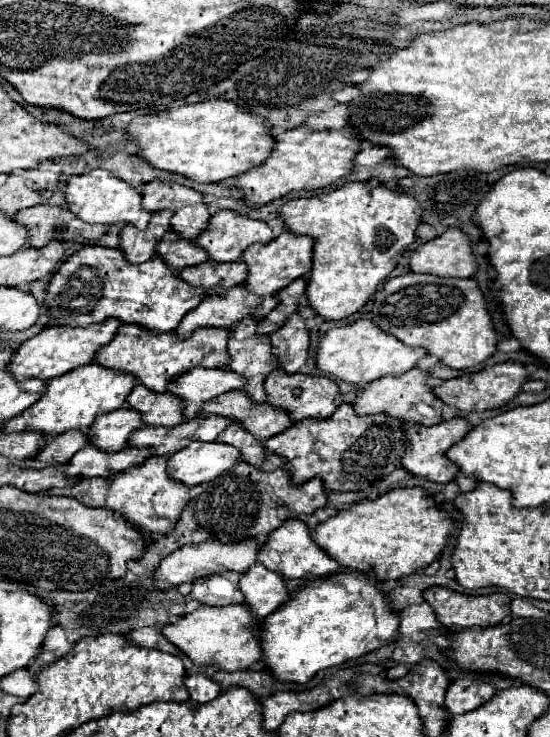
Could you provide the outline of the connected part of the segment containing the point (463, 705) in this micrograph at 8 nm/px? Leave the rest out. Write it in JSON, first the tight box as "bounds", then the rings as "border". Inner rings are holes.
{"bounds":[445,676,493,714],"border":[[[463,676],[449,684],[445,694],[445,708],[449,714],[467,714],[493,696],[493,686],[479,676]]]}

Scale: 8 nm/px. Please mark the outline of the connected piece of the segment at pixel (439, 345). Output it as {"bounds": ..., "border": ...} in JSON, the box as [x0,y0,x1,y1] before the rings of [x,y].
{"bounds":[369,272,497,370],"border":[[[413,272],[391,278],[375,292],[369,318],[373,318],[373,324],[383,332],[397,336],[397,340],[407,346],[425,348],[427,354],[455,370],[477,366],[497,350],[491,316],[485,310],[483,294],[473,278],[457,280]]]}

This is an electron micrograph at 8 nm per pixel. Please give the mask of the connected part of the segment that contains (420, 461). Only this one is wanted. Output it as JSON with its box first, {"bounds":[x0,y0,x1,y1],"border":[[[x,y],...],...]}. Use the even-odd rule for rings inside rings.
{"bounds":[401,418,469,484],"border":[[[453,418],[449,422],[441,422],[435,426],[409,426],[405,430],[405,456],[401,456],[401,466],[411,472],[413,476],[421,476],[427,478],[431,482],[439,482],[439,484],[447,484],[453,480],[453,476],[457,474],[457,468],[453,462],[447,460],[445,452],[449,450],[449,446],[457,444],[467,432],[469,432],[469,424],[463,418]]]}

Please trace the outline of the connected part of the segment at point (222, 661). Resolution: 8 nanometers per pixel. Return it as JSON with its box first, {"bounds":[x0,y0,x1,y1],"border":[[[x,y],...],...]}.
{"bounds":[161,604,261,672],"border":[[[245,604],[239,606],[201,606],[193,610],[191,614],[185,614],[179,622],[167,624],[161,634],[177,646],[183,654],[187,654],[193,664],[197,666],[219,666],[223,672],[237,672],[237,670],[247,670],[251,664],[261,660],[261,646],[257,646],[257,636],[255,636],[255,626],[257,620],[245,608]]]}

